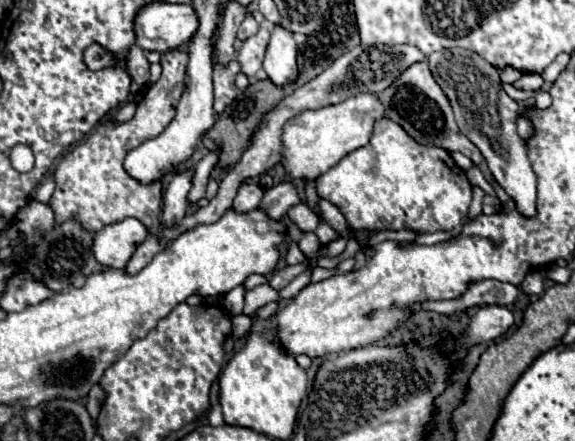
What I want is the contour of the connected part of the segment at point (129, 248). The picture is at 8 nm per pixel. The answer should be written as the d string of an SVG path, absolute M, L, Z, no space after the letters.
M136 218L108 224L94 234L92 252L96 262L108 268L124 268L134 254L136 246L148 236L146 226Z

